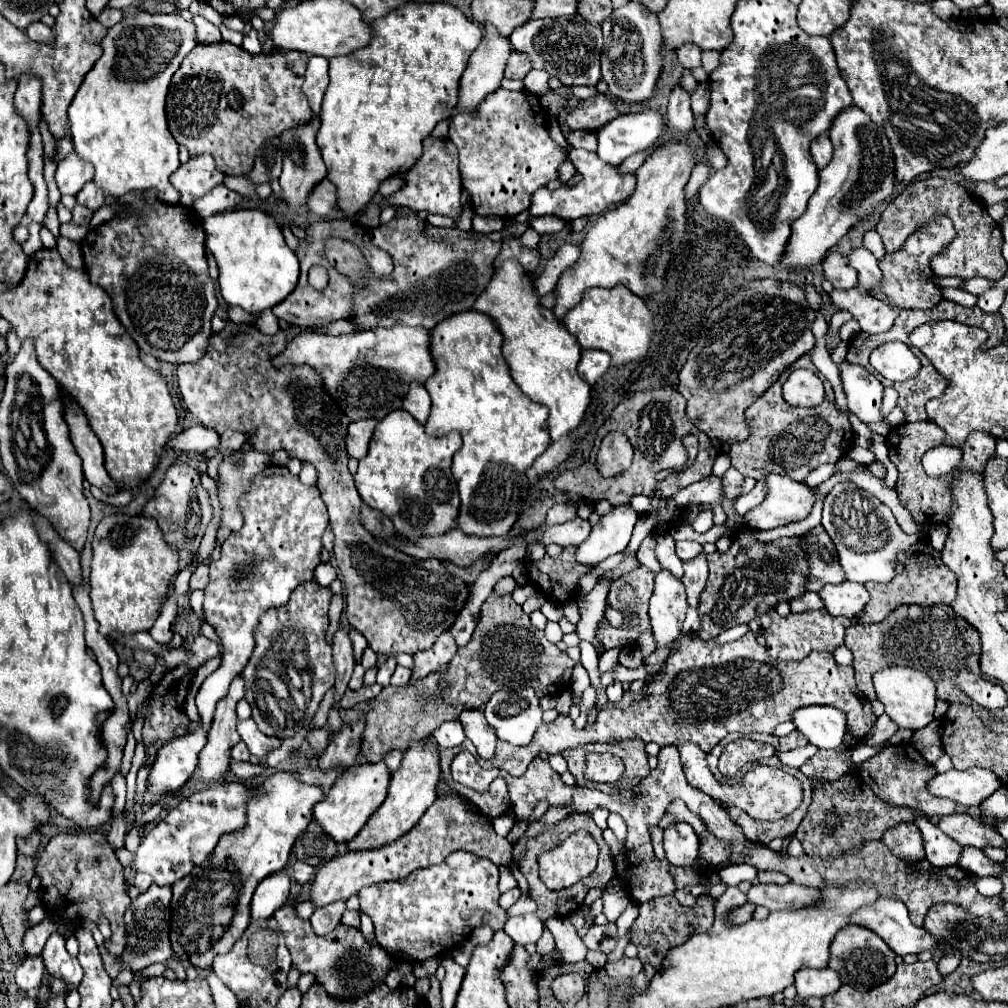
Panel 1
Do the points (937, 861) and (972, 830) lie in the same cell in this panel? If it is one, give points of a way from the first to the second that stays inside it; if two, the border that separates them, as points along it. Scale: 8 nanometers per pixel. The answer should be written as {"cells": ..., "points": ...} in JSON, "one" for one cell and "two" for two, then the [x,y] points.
{"cells":"two","points":[[927,817],[933,826],[938,827],[944,835],[956,841],[963,848]]}

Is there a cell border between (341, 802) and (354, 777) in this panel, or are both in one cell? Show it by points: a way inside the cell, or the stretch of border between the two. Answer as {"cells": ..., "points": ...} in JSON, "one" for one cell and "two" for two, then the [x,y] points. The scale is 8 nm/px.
{"cells":"one","points":[[345,804]]}

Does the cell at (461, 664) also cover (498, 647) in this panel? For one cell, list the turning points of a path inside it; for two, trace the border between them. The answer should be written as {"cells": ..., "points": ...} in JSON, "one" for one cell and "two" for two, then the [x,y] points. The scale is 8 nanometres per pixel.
{"cells":"one","points":[[481,655]]}

